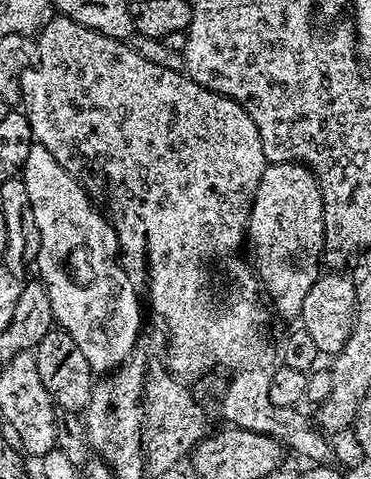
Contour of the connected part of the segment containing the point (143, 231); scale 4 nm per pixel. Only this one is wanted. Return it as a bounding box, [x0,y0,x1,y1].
[21,16,333,463]

